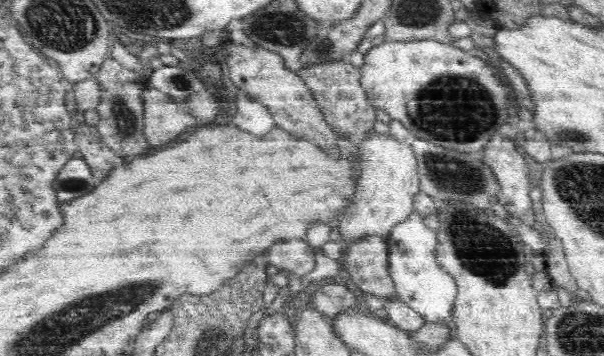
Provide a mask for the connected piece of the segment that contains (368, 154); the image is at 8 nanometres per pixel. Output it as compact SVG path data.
M372 131L359 142L361 150L361 179L357 197L342 214L338 225L340 236L347 245L361 237L376 236L386 240L388 233L414 212L413 198L420 191L418 161L408 141L398 142L391 133Z

